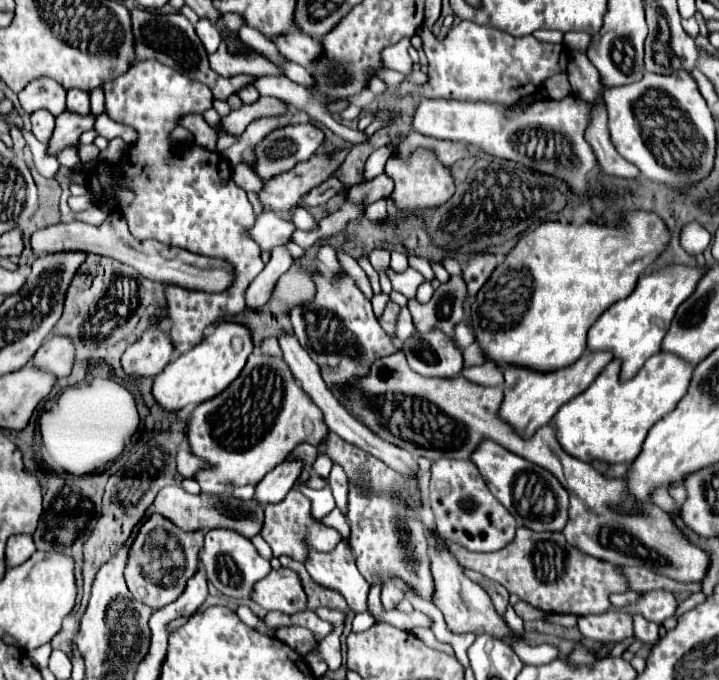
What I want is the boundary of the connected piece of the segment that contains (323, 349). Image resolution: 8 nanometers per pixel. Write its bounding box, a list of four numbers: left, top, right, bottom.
[291,272,397,386]

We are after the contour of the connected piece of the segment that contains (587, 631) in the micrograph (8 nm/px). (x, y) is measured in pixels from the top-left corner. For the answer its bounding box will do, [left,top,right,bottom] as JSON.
[579,610,633,642]

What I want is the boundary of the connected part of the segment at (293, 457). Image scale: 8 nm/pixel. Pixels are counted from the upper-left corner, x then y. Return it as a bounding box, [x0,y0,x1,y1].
[287,444,317,482]

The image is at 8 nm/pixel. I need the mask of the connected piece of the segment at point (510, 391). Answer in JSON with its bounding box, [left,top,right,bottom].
[499,352,611,438]

